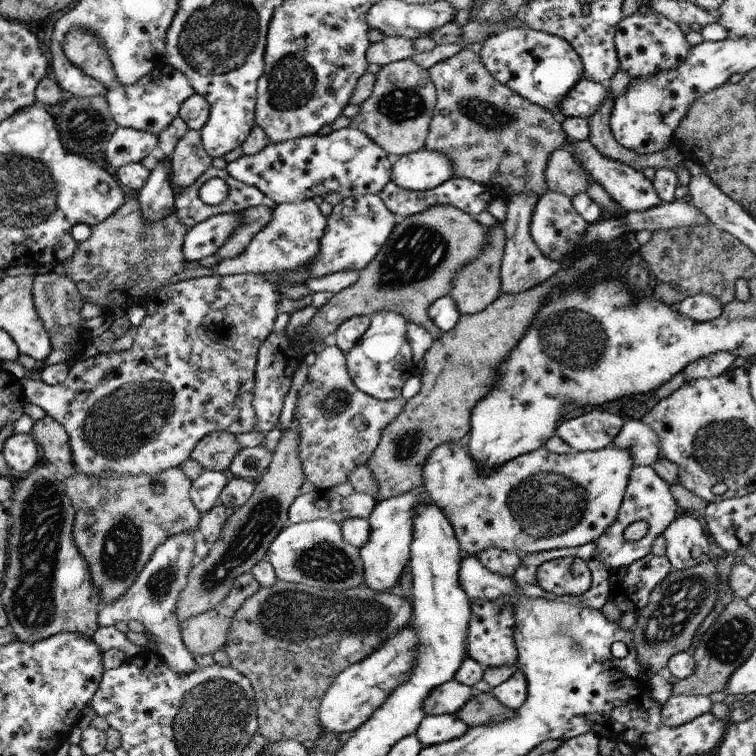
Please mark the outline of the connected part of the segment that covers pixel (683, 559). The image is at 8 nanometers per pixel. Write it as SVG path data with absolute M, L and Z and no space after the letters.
M681 513L663 533L666 539L666 558L674 570L688 569L707 560L713 553L710 551L710 540L706 530L696 518L688 513Z

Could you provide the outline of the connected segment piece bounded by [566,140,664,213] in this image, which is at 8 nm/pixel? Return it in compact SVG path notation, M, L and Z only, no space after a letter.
M589 140L567 142L566 148L580 162L584 170L594 178L595 182L598 182L612 196L612 199L624 209L625 213L643 212L664 203L656 193L652 182L644 176L642 171L636 171L627 165L605 158Z

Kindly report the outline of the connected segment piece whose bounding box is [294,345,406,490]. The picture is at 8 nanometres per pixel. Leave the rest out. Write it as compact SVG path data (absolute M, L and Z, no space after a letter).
M337 345L318 350L309 367L308 378L298 393L294 419L301 427L299 456L305 479L324 490L348 481L356 467L369 461L384 428L400 415L406 400L400 396L383 402L363 394L351 380L346 356Z

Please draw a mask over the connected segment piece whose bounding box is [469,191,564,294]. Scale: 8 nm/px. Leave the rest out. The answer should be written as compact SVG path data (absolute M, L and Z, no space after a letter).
M524 191L521 194L510 195L505 202L507 218L502 223L498 223L487 210L476 216L474 214L469 216L474 218L479 224L482 224L482 226L502 228L502 231L505 233L505 246L501 261L501 294L517 294L545 282L548 278L562 270L564 264L546 259L530 237L529 225L534 208L539 202L539 196L534 192Z

